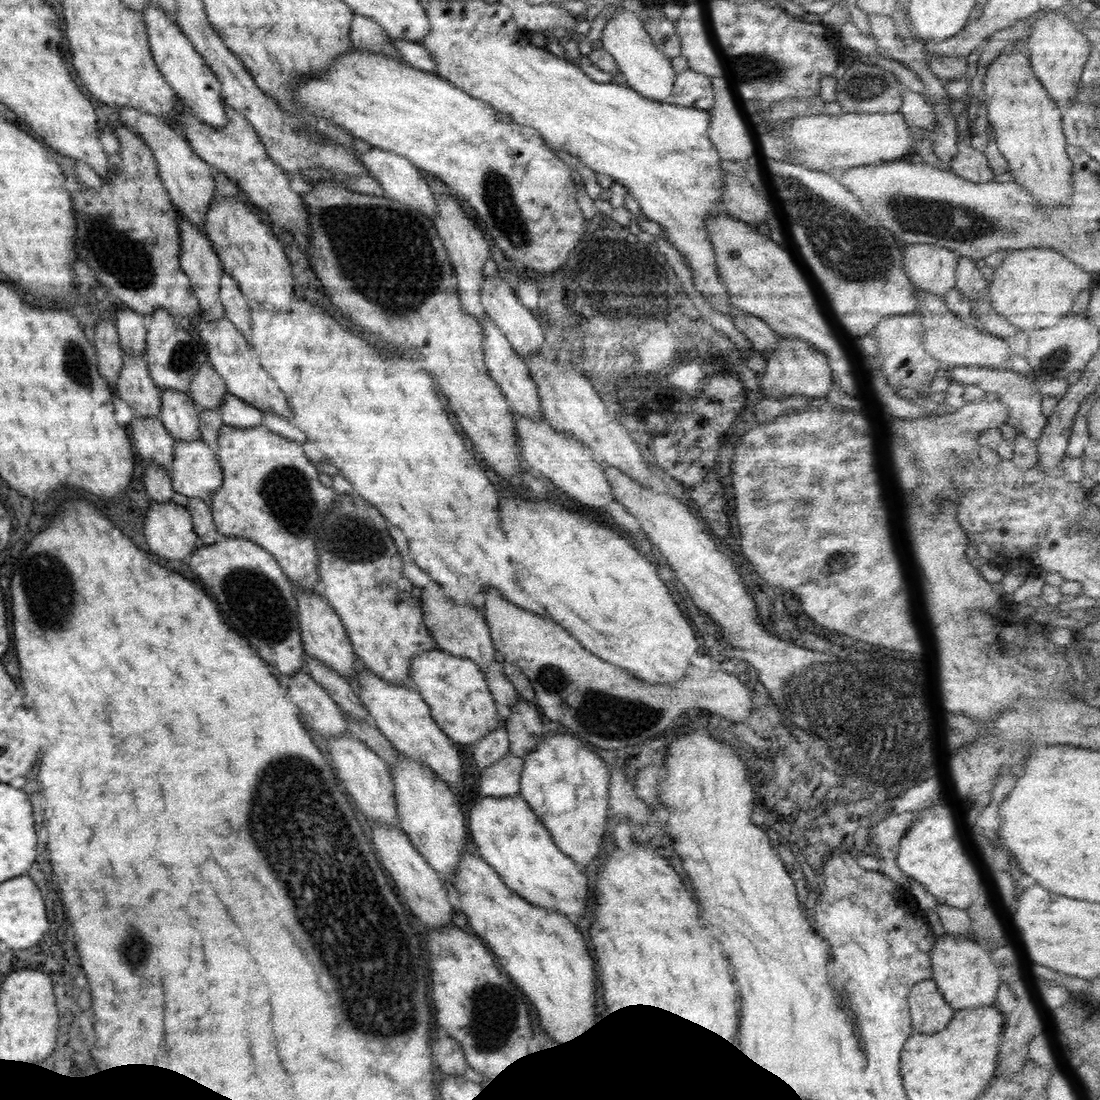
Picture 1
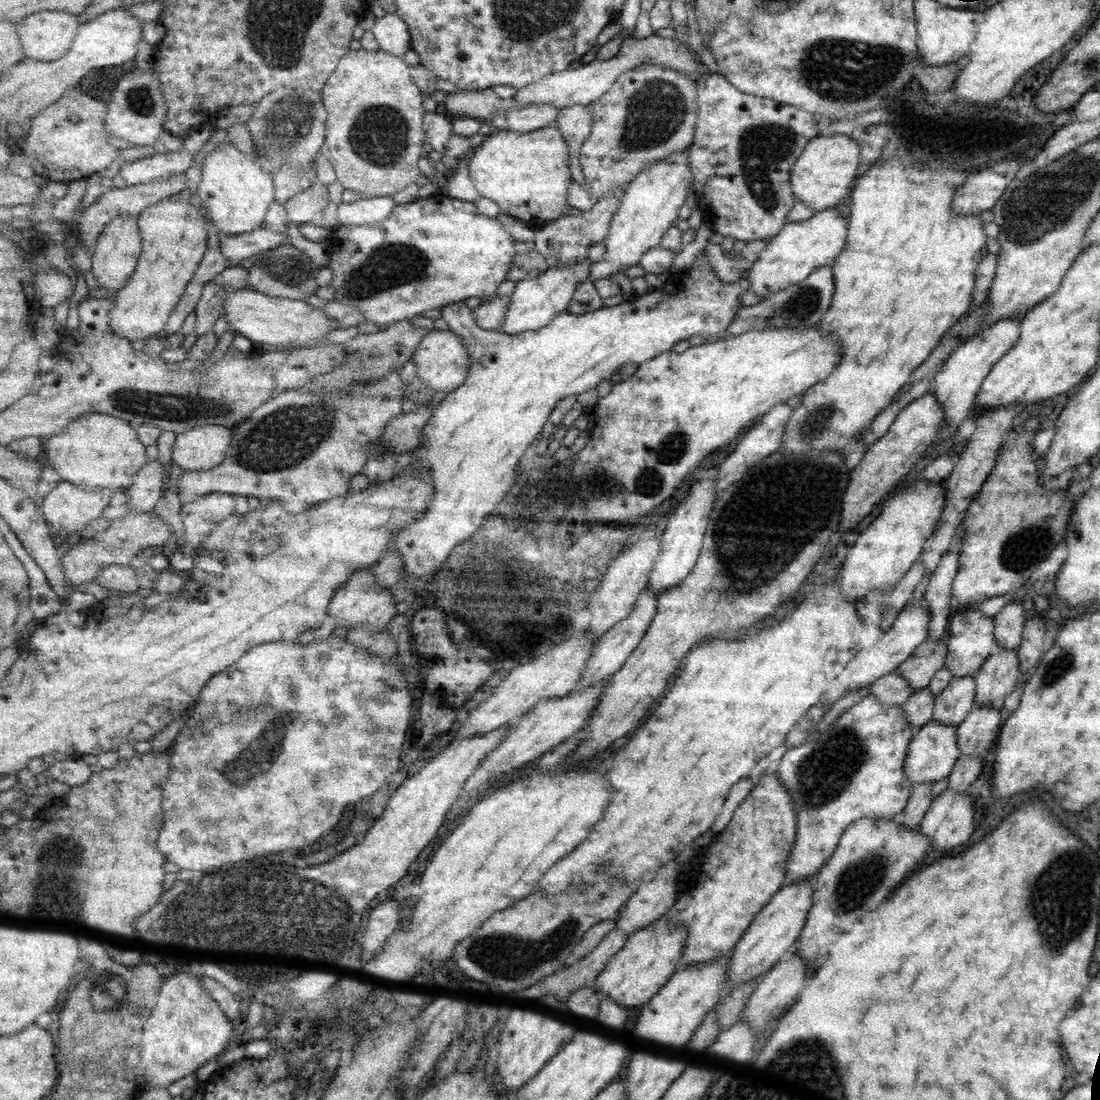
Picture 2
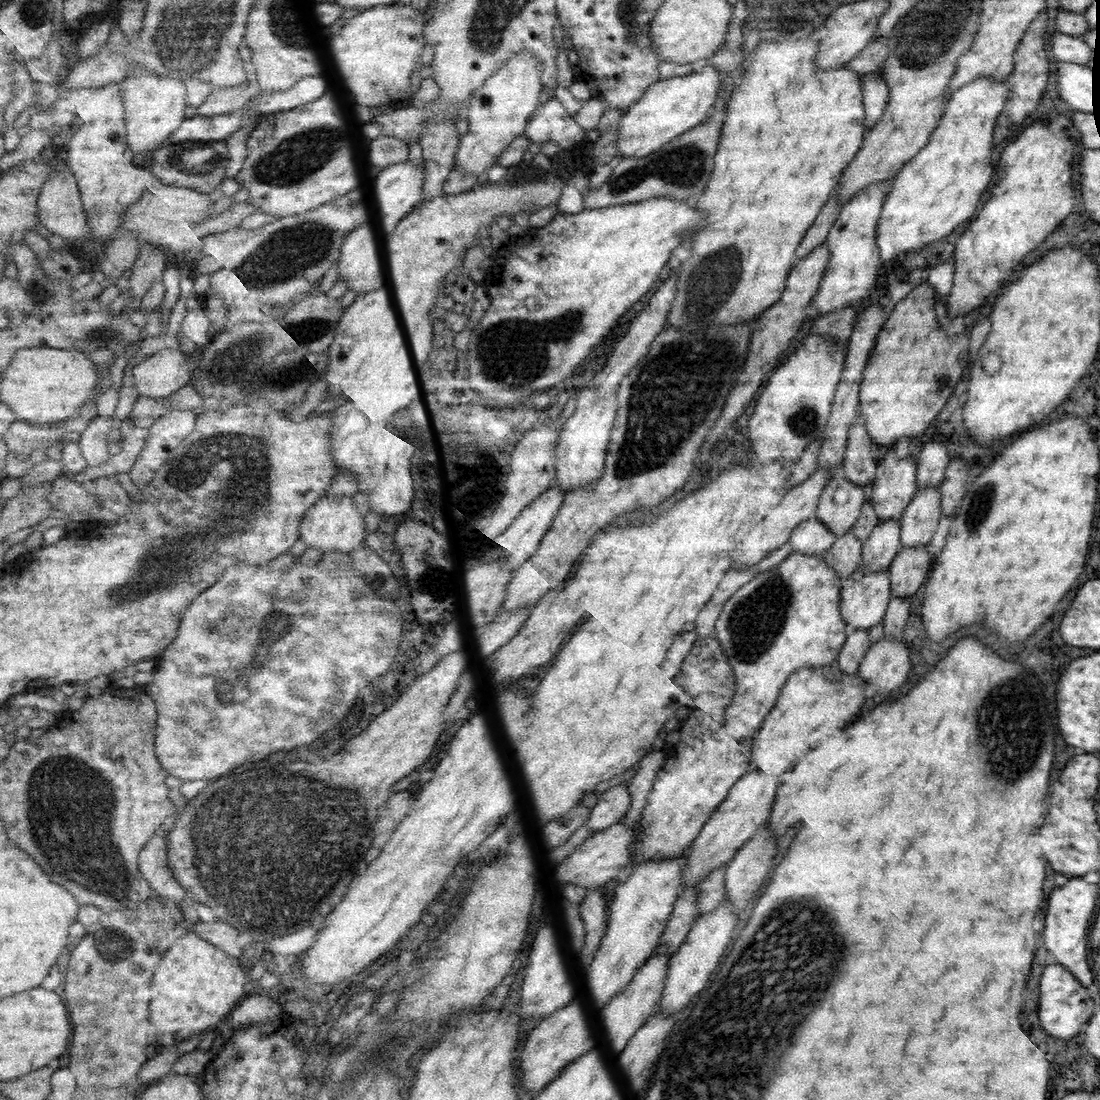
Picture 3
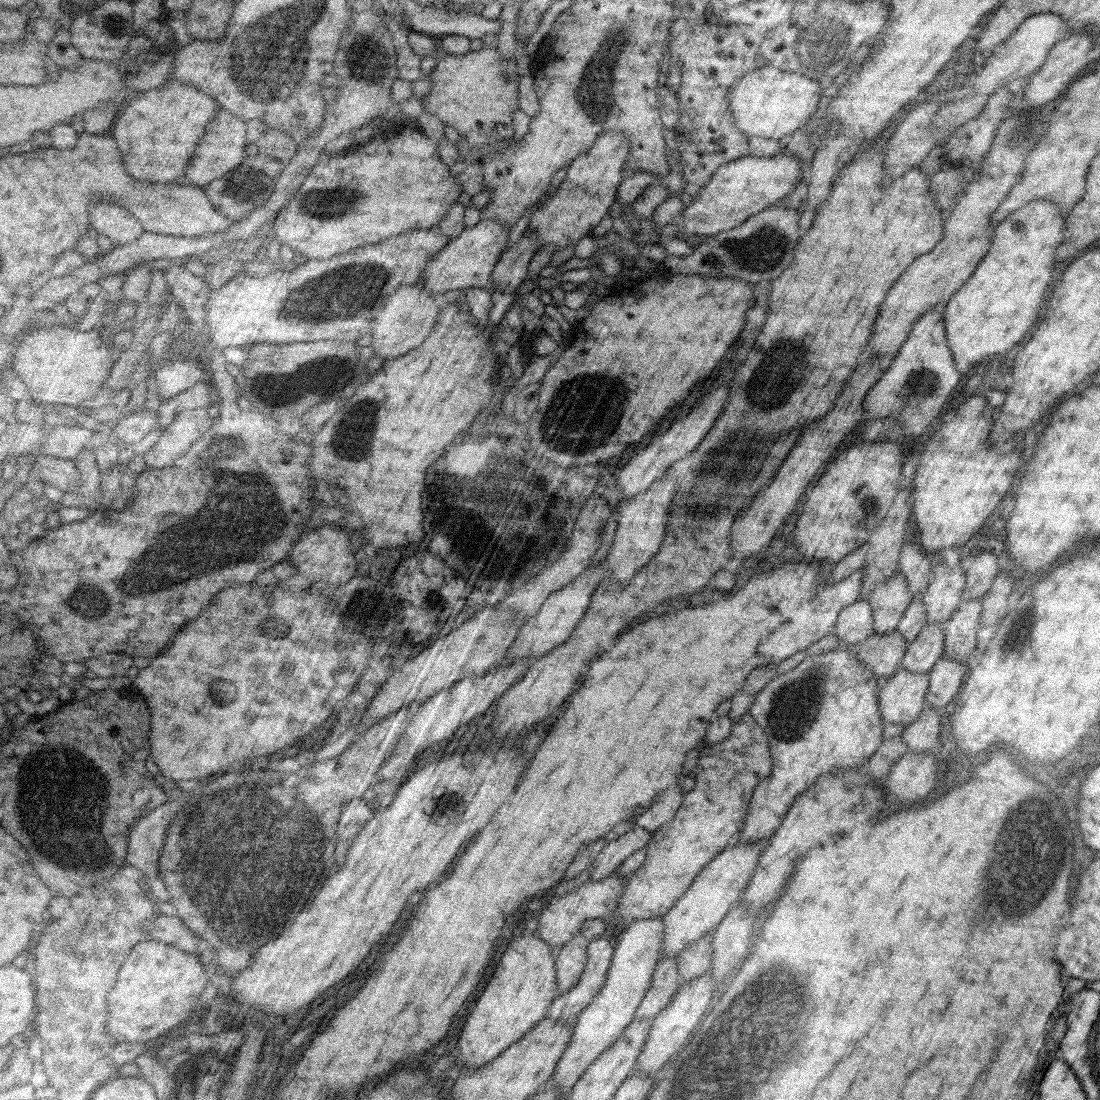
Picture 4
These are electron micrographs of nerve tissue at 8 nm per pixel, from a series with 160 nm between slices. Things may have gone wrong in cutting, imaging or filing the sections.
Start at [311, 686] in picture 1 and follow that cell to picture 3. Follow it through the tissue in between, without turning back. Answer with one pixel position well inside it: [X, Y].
[746, 873]

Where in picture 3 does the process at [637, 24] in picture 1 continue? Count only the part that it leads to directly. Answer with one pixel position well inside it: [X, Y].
[400, 189]

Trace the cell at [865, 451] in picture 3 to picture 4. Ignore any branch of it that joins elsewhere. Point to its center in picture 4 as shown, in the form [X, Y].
[914, 563]

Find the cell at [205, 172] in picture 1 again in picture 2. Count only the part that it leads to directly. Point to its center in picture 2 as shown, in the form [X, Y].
[980, 454]

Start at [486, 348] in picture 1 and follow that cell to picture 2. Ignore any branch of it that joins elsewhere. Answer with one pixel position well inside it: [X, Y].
[613, 652]

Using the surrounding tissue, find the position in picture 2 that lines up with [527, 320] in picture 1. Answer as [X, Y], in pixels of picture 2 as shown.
[636, 552]

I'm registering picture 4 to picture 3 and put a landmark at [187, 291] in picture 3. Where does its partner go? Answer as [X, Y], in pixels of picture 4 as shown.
[218, 290]

